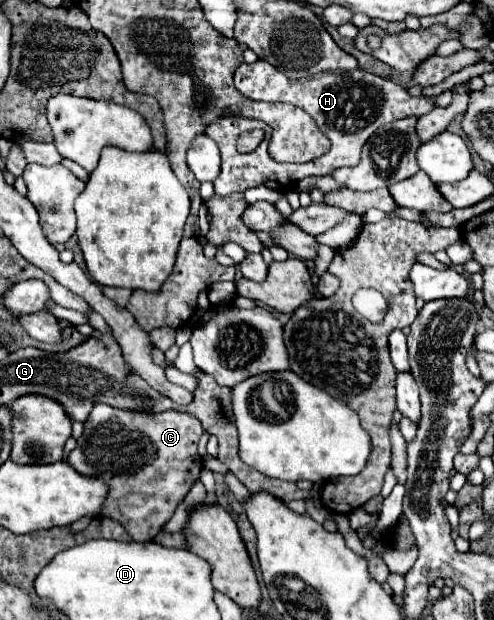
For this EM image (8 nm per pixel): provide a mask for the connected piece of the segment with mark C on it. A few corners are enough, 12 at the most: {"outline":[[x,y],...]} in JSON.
{"outline":[[95,404],[69,464],[153,540],[203,460],[199,420]]}

